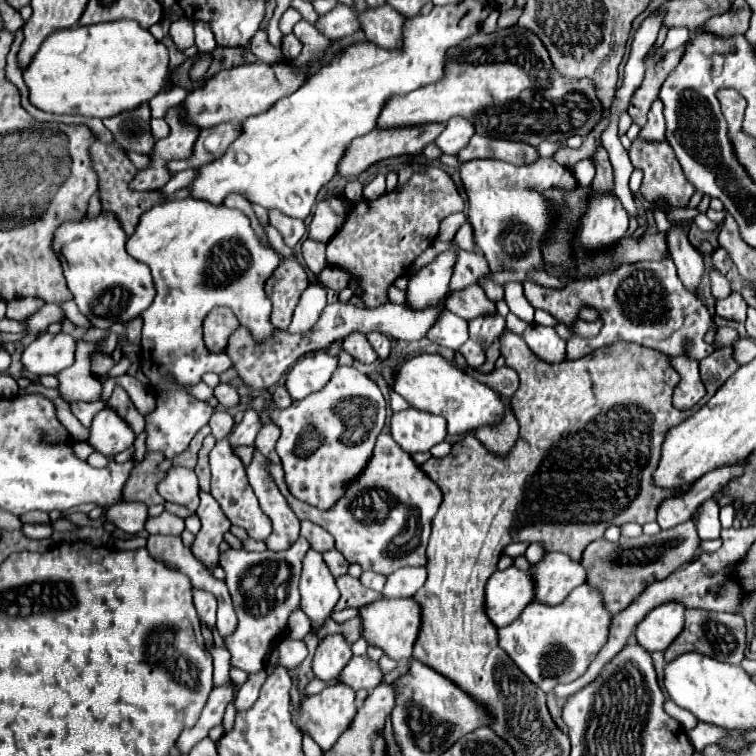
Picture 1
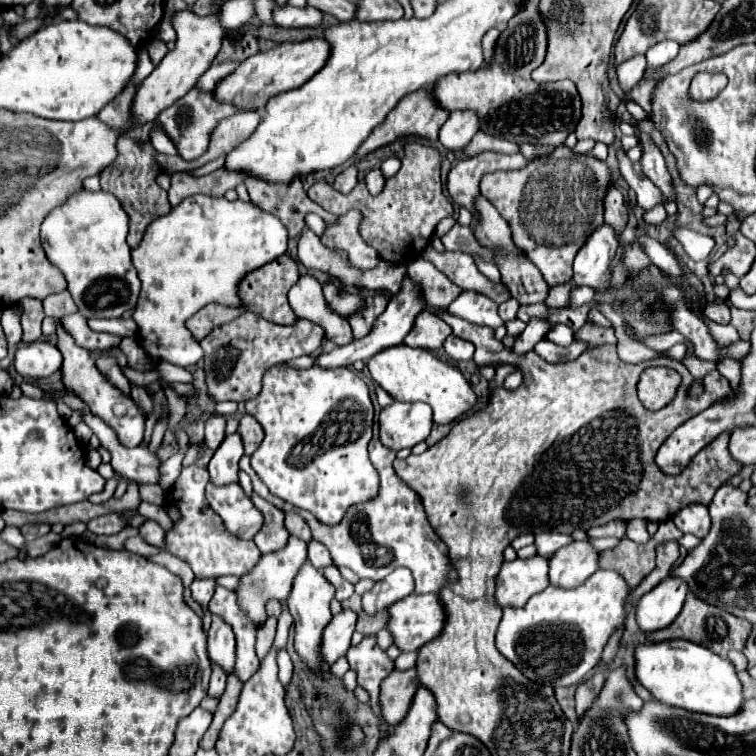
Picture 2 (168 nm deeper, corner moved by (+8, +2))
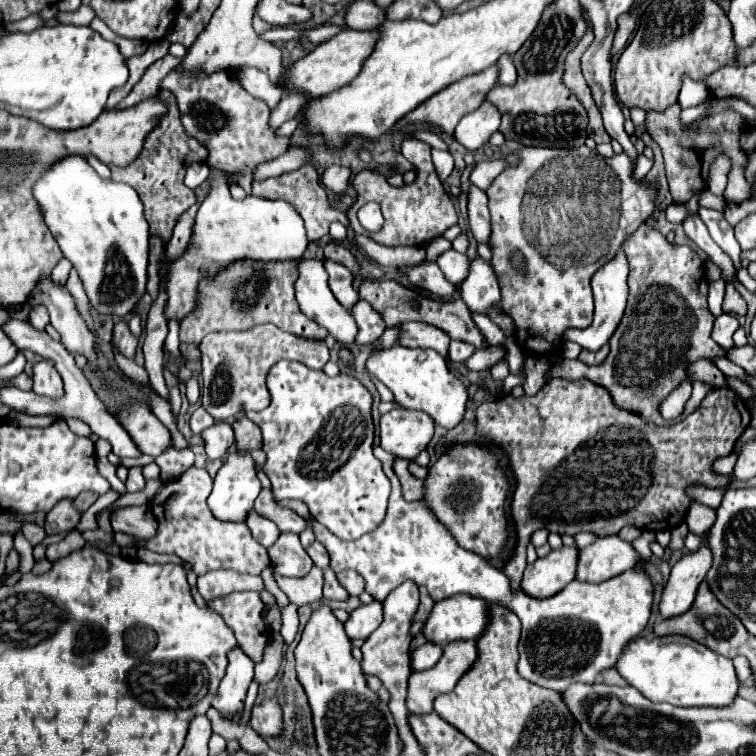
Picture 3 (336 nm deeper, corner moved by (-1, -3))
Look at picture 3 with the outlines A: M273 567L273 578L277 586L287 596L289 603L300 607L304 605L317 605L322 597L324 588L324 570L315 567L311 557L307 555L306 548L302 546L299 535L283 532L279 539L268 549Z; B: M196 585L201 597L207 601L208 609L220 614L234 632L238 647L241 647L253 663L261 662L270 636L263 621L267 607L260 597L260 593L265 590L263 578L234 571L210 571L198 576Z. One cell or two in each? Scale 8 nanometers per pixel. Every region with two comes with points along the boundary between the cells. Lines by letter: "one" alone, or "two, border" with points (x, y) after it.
A: two, border (314, 565), (303, 577), (288, 577), (275, 571), (273, 572)
B: two, border (260, 592), (254, 590), (233, 591), (230, 594), (220, 595), (215, 599), (207, 601)

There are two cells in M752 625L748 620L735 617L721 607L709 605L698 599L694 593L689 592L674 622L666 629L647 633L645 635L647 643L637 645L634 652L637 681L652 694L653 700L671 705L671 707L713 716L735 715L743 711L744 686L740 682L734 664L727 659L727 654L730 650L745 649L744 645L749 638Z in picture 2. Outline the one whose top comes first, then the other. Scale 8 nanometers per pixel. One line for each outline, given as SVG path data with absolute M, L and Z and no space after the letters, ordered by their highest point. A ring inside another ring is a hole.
M689 592L686 597L682 610L678 617L674 619L671 625L661 631L654 631L654 633L647 633L647 643L661 643L663 640L671 639L684 639L686 641L692 641L697 645L707 647L710 651L727 658L727 654L730 650L742 651L745 649L744 645L749 638L753 624L750 624L748 620L740 617L735 617L732 613L724 611L721 607L715 607L715 605L709 605L701 599L698 599L697 595Z
M684 639L638 644L634 658L637 681L654 697L671 707L713 716L731 716L743 711L744 686L734 664L707 647Z

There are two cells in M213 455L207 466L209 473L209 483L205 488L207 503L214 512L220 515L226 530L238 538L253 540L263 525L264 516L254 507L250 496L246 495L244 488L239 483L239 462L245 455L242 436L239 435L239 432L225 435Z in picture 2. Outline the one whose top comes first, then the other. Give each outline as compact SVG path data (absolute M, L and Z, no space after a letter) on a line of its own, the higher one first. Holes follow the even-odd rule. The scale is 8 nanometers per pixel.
M239 432L225 435L213 455L207 466L209 482L218 486L239 482L239 462L245 455L242 436Z
M212 482L205 488L207 503L222 518L225 529L238 538L253 540L264 522L239 482L218 486Z

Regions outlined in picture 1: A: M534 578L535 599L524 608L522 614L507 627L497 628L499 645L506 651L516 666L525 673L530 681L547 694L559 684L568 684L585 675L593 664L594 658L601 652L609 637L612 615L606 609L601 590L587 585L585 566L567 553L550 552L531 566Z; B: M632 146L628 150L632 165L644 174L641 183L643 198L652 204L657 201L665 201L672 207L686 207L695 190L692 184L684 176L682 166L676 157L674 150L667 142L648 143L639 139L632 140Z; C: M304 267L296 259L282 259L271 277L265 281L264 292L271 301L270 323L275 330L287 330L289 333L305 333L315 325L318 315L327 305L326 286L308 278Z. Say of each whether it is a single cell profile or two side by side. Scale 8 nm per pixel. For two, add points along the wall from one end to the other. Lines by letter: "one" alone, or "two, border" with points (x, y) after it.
A: two, border (586, 583), (584, 582), (577, 586), (559, 603), (548, 604), (535, 599)
B: one
C: two, border (312, 280), (298, 297), (287, 329)

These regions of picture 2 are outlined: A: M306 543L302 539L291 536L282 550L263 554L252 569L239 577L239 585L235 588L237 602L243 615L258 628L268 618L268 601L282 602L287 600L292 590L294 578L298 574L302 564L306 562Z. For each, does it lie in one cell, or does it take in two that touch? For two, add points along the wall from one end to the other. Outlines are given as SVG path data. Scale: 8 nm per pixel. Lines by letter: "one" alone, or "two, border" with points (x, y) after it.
A: one

